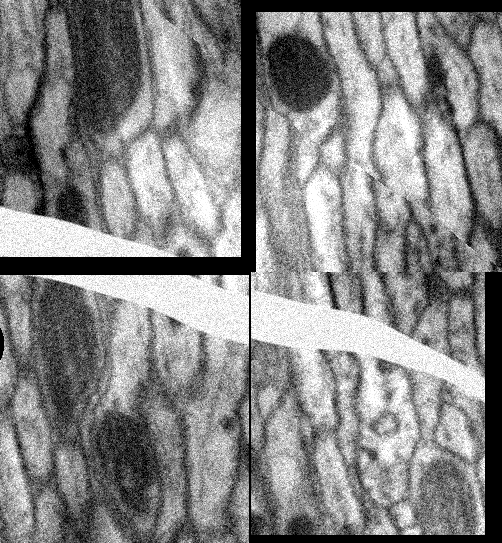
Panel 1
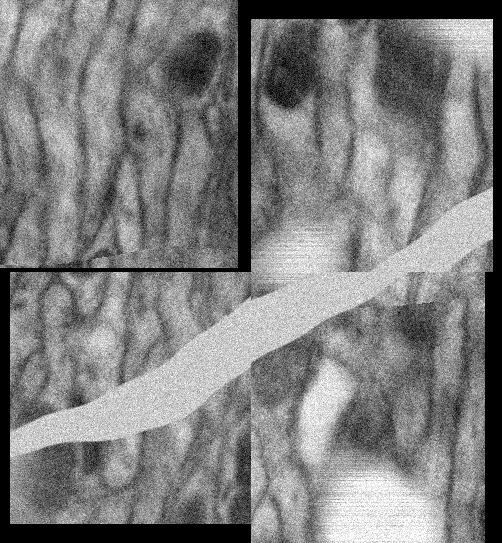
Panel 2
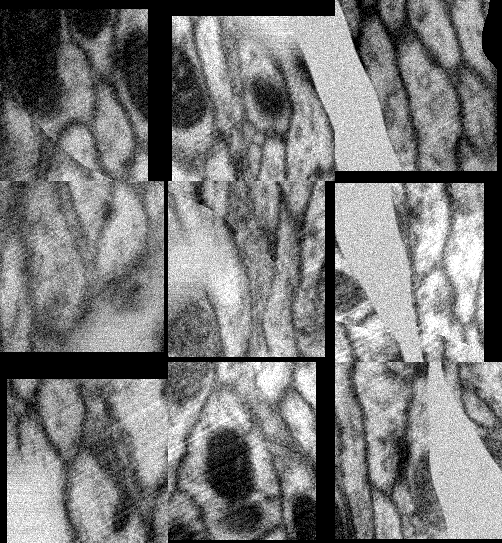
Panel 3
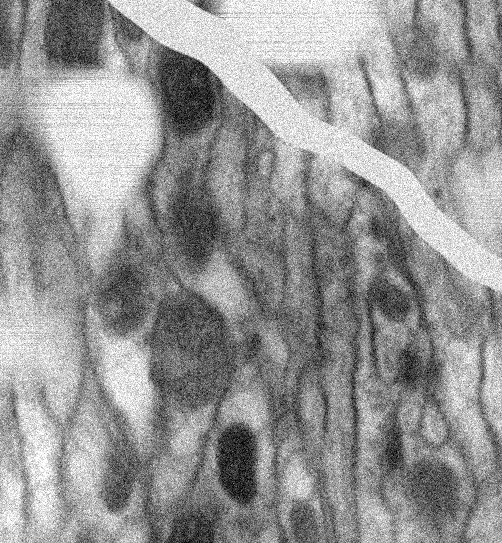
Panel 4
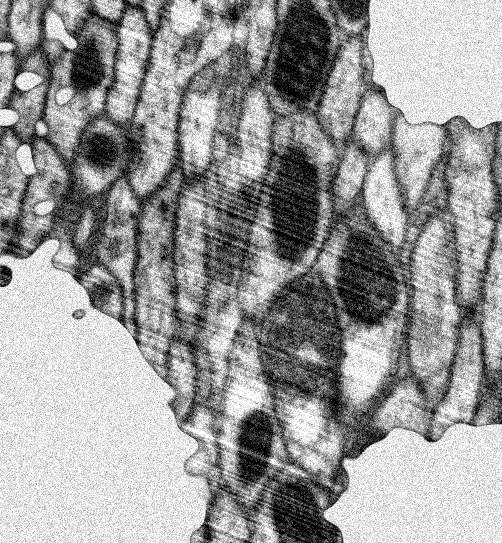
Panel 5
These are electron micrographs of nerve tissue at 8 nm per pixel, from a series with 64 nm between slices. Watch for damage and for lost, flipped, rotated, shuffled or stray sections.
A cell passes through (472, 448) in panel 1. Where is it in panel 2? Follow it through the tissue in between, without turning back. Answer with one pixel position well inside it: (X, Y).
(34, 375)

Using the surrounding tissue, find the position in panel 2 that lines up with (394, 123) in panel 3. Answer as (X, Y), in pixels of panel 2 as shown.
(104, 123)

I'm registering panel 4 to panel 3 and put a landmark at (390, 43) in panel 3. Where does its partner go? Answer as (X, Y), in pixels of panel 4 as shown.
(398, 59)

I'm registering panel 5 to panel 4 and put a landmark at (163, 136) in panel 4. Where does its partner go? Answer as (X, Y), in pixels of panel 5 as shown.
(321, 115)

